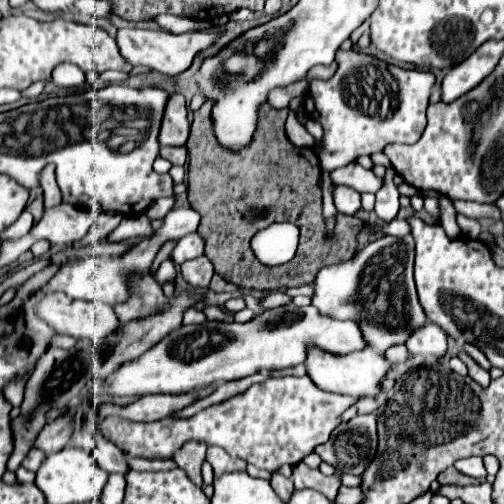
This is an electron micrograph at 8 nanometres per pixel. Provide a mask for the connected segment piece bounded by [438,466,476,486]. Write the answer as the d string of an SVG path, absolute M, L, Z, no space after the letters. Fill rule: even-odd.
M450 466L448 470L444 470L444 472L438 476L438 482L440 482L440 484L456 484L456 486L464 486L466 482L470 484L470 482L476 482L476 480L472 480L472 478L464 476L464 474L460 474L454 466Z

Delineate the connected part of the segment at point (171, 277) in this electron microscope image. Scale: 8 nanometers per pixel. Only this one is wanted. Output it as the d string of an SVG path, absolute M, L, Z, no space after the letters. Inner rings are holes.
M164 260L164 262L160 264L160 268L156 270L156 274L154 274L154 278L156 278L158 284L164 284L164 282L176 282L176 276L178 276L178 272L176 272L172 260Z

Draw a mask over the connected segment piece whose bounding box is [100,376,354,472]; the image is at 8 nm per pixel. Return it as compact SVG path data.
M284 376L284 378L272 378L262 384L252 384L246 392L236 394L224 402L212 404L210 408L200 410L192 418L176 418L168 416L156 422L128 422L124 418L106 418L100 422L100 434L108 438L112 444L116 444L124 454L132 458L172 458L178 454L188 440L204 442L206 446L220 446L232 454L232 458L240 458L248 464L254 464L260 470L274 472L282 464L298 464L304 456L308 456L318 444L324 444L330 438L330 432L338 426L340 414L354 404L354 398L332 394L316 388L316 384L308 378L296 378L296 376Z

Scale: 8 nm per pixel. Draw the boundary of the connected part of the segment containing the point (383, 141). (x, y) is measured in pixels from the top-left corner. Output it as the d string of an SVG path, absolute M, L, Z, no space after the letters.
M338 50L336 62L336 74L326 82L314 80L308 90L308 100L316 108L318 122L324 128L322 152L318 154L324 170L346 166L362 154L382 152L392 142L414 144L420 140L426 126L430 90L436 84L432 72L402 70L354 50Z

